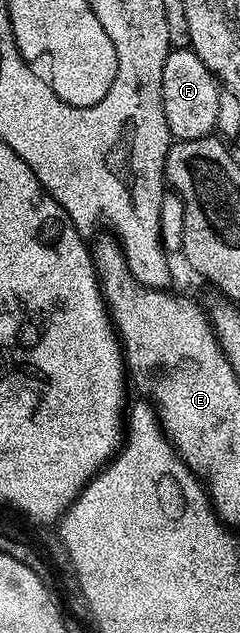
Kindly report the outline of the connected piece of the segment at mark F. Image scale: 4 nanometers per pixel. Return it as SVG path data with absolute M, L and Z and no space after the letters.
M192 48L170 49L167 60L163 64L163 112L167 116L167 128L170 135L176 141L186 142L196 138L207 138L216 131L220 94L217 79L213 77L207 64L203 64L203 60L199 60L199 56Z

